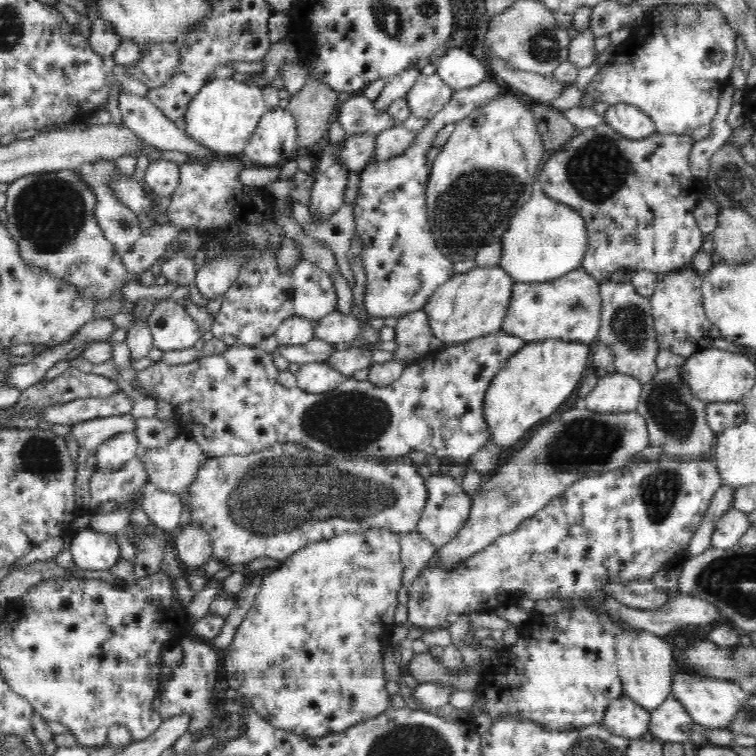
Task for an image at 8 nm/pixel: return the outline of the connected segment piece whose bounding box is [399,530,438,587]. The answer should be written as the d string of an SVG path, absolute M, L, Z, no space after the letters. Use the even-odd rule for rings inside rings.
M418 531L399 538L401 547L400 563L403 565L402 585L411 586L428 566L432 557L437 555L437 548L424 539Z

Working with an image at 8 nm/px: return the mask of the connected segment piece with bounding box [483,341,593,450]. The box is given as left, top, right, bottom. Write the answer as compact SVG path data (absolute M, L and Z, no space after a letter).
M546 341L540 345L525 344L518 354L506 361L492 379L483 402L483 420L487 434L492 432L494 443L502 450L512 450L530 430L542 426L578 388L592 349L571 342Z

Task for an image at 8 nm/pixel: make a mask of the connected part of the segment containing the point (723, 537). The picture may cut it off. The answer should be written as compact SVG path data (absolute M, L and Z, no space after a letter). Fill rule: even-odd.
M736 508L728 509L718 520L711 537L712 547L720 550L732 548L751 525L747 514Z

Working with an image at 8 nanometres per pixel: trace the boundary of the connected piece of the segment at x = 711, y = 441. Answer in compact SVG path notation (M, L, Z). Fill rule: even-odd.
M678 367L660 369L650 382L643 384L641 400L635 410L646 421L649 444L661 446L665 456L685 460L712 455L717 434L710 428L705 408L707 403L696 398L681 379Z

